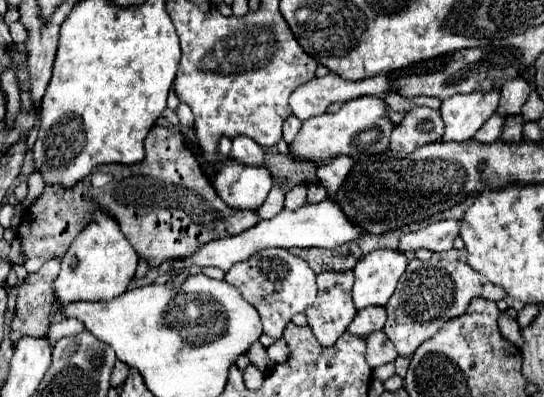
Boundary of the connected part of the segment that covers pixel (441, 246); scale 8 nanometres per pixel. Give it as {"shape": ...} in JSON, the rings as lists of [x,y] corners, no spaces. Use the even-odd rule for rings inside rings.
{"shape":[[[440,220],[434,222],[418,232],[402,236],[398,250],[418,250],[418,248],[428,248],[432,252],[444,252],[450,250],[454,240],[460,236],[460,222],[458,220]]]}

